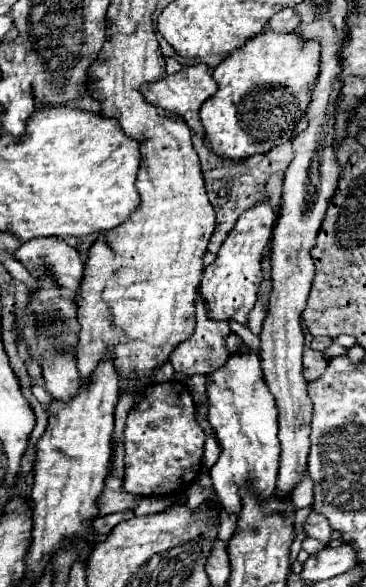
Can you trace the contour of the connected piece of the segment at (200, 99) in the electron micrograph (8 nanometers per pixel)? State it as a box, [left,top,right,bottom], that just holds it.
[142,64,218,134]

